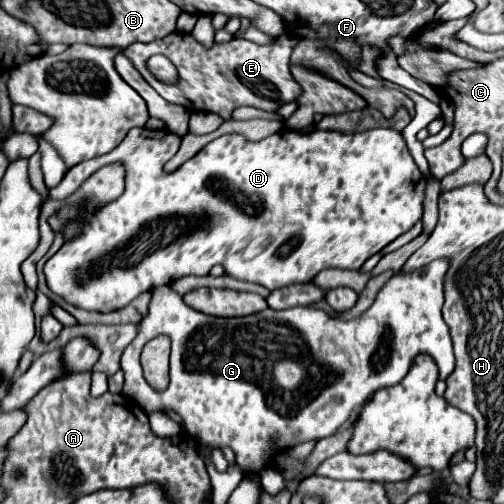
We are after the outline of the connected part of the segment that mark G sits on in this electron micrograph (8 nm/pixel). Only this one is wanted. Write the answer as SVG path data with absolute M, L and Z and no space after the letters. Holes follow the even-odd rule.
M438 258L414 272L396 272L379 291L372 306L356 320L340 320L310 306L296 306L288 310L266 308L258 314L242 318L218 318L186 306L182 296L170 286L152 288L148 314L144 316L144 322L140 322L136 338L126 346L120 358L126 380L124 394L138 402L146 412L178 412L184 430L198 444L212 444L216 448L230 446L236 454L236 464L244 472L260 472L266 466L264 456L270 452L268 442L272 436L278 438L282 448L332 436L376 390L400 384L418 354L428 354L436 362L440 380L448 378L454 368L454 354L450 332L442 318L446 272L448 258ZM160 334L170 336L172 342L170 384L164 392L154 390L146 382L140 366L140 352L144 344Z

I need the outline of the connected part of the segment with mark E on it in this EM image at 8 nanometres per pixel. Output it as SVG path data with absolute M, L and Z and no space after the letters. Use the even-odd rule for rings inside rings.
M172 32L166 38L148 42L148 44L130 44L124 56L136 66L136 70L144 76L144 80L168 102L182 104L186 100L186 108L196 112L214 112L224 120L230 118L234 108L252 106L266 112L276 112L282 104L296 100L302 92L298 82L290 74L290 54L298 44L296 38L282 34L274 38L270 44L254 44L248 40L230 40L222 44L214 44L210 48L202 46L192 34ZM162 54L166 56L178 70L178 82L166 84L154 78L148 70L146 62L150 56Z

